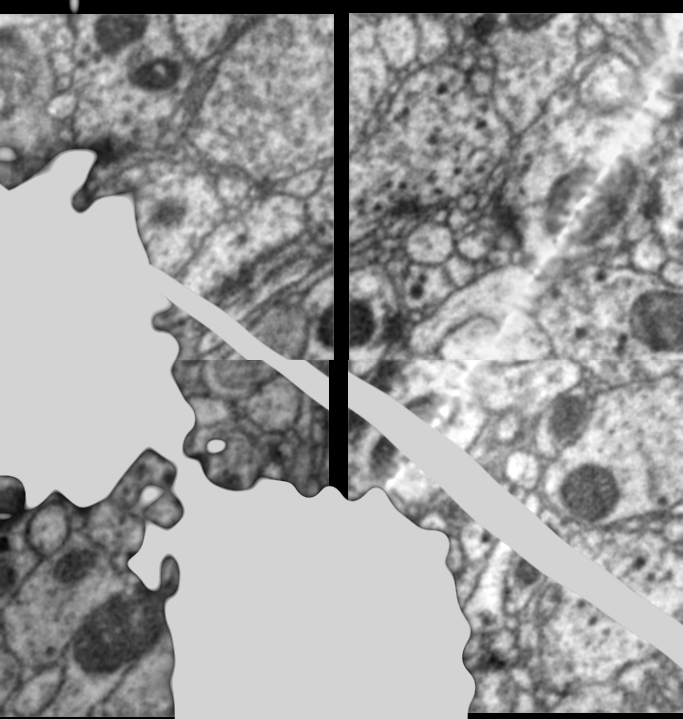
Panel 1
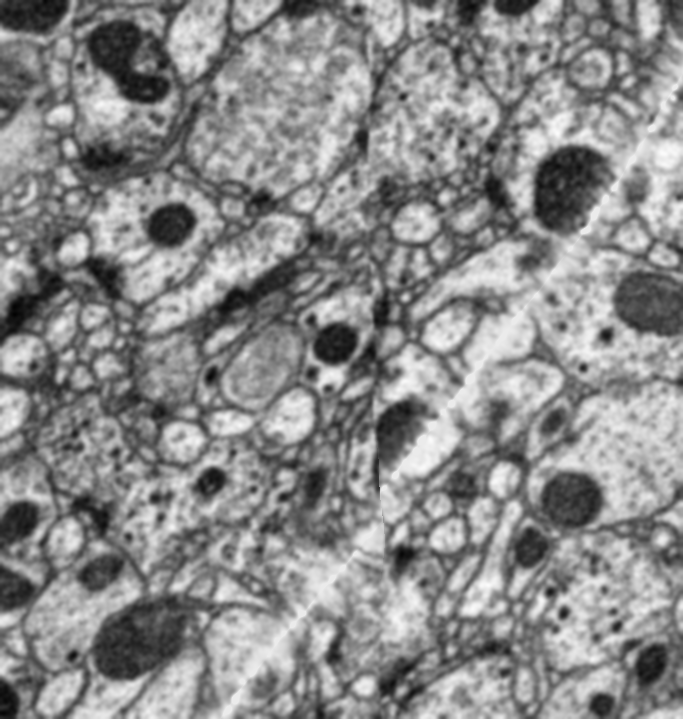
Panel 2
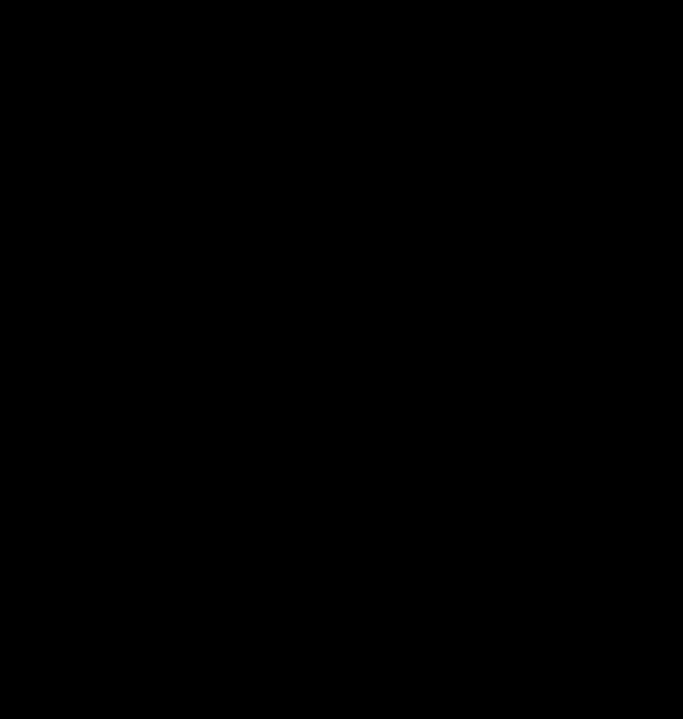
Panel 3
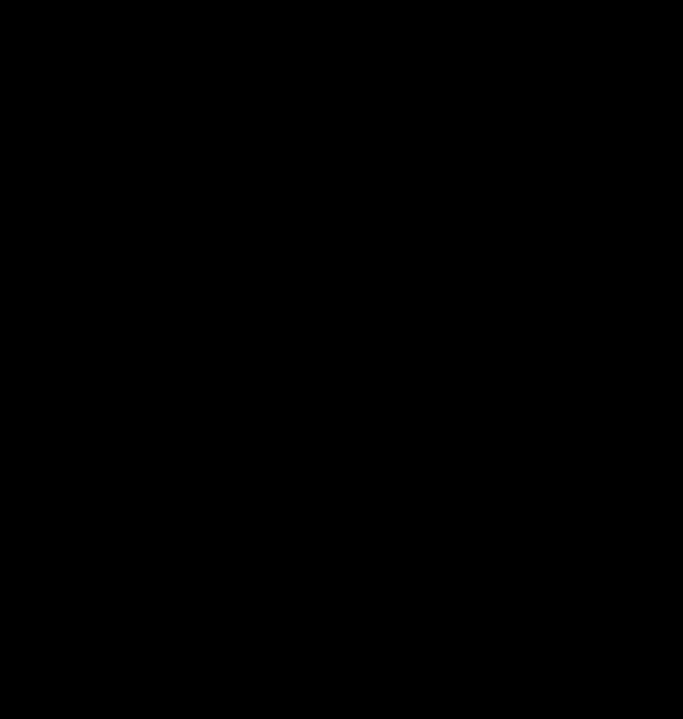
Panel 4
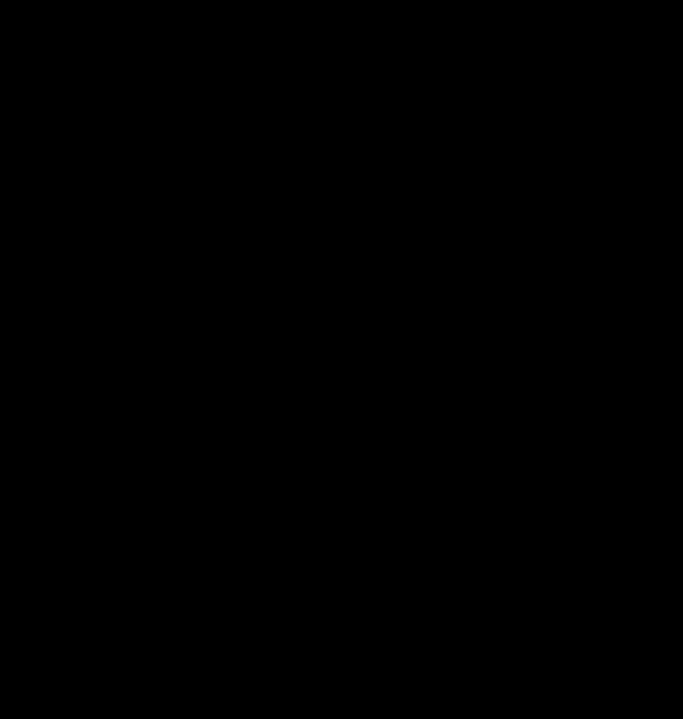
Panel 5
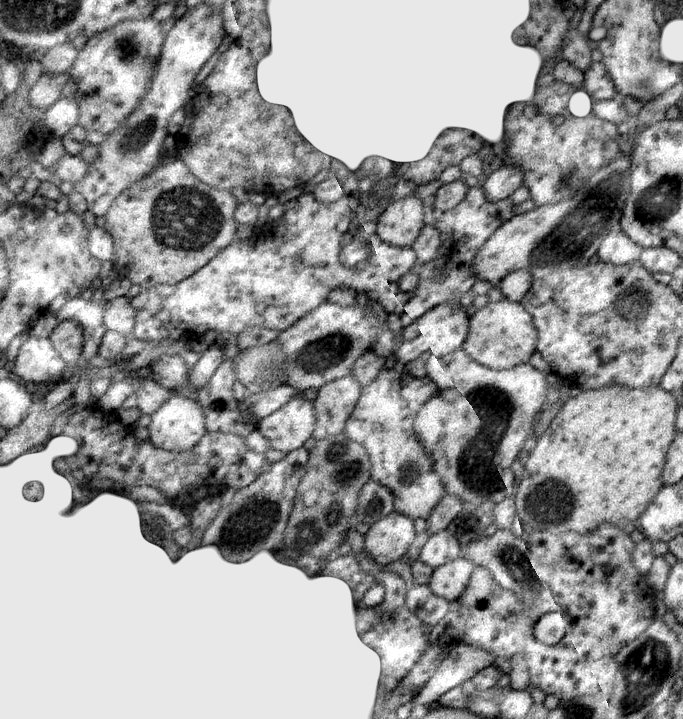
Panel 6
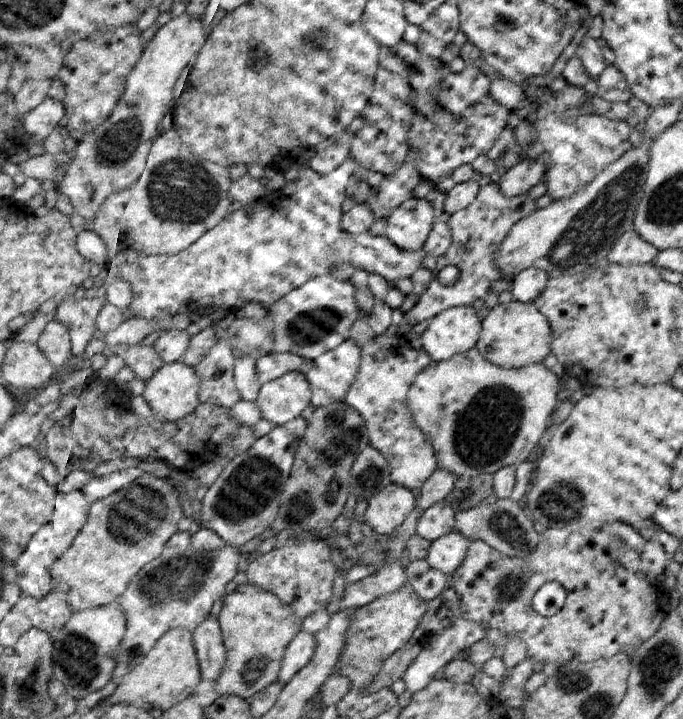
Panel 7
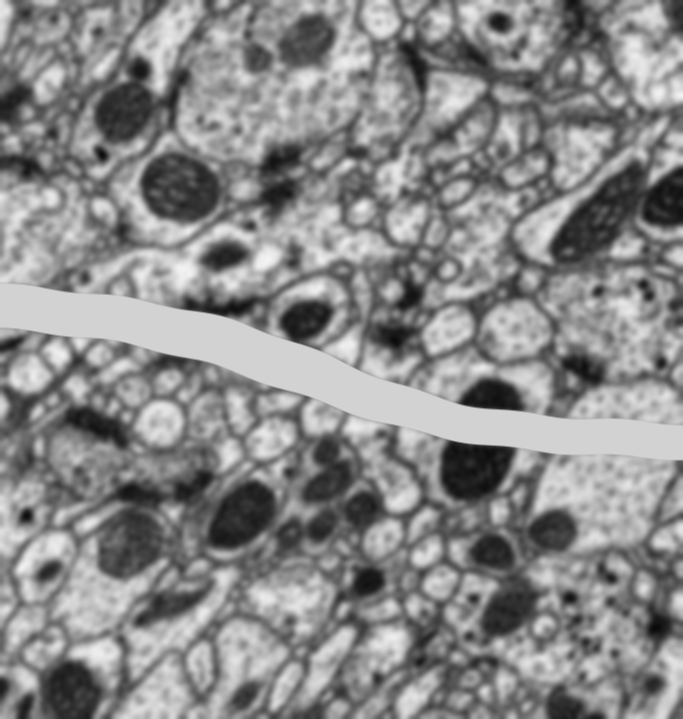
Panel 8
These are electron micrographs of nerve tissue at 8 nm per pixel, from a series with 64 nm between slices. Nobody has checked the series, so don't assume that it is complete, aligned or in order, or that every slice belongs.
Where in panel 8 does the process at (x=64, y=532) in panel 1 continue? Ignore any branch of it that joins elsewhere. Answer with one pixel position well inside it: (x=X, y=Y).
(x=42, y=570)

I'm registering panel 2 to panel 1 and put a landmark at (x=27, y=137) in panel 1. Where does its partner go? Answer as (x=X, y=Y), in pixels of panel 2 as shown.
(x=30, y=146)

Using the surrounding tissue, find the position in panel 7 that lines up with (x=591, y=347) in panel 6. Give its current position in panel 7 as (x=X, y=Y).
(x=604, y=347)

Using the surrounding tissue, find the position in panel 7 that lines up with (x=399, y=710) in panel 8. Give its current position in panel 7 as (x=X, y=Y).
(x=406, y=685)

